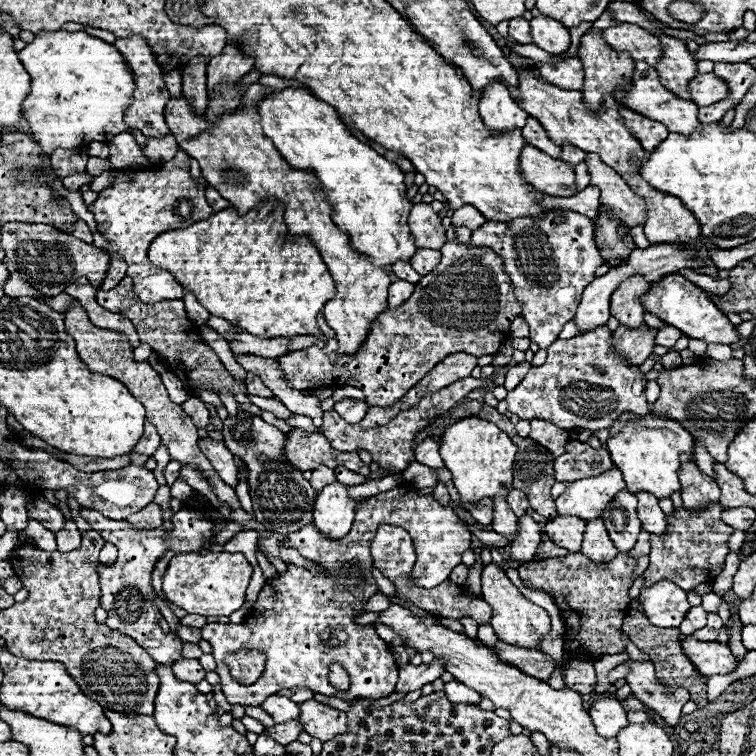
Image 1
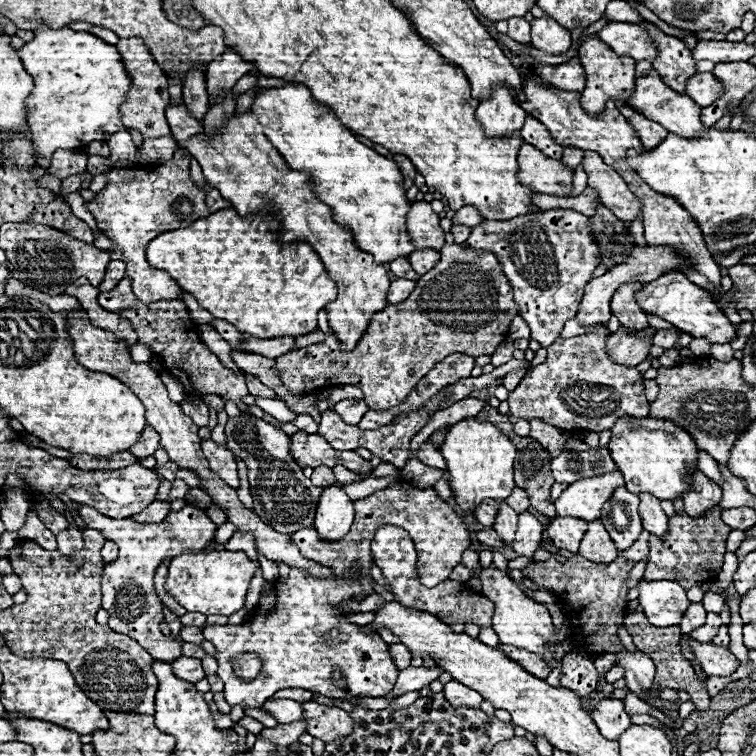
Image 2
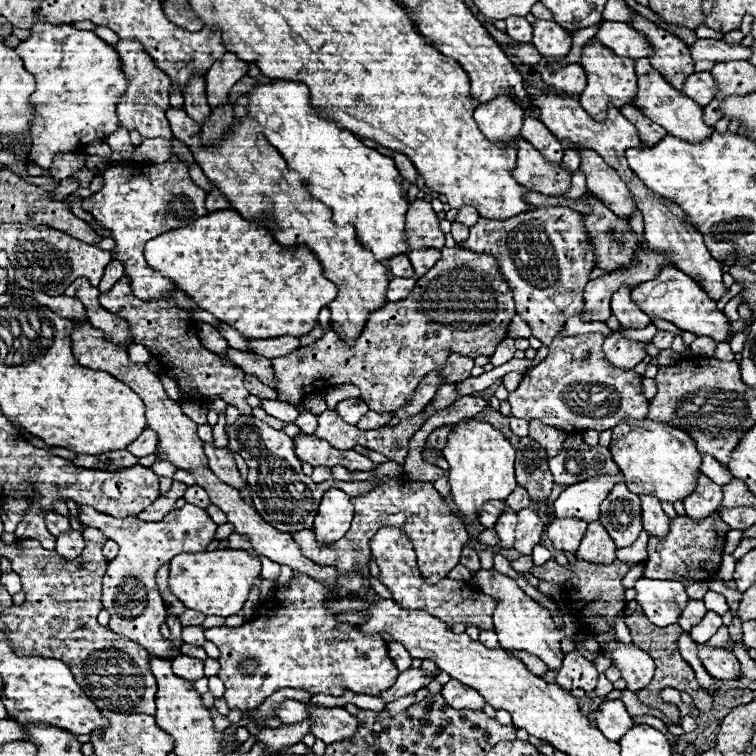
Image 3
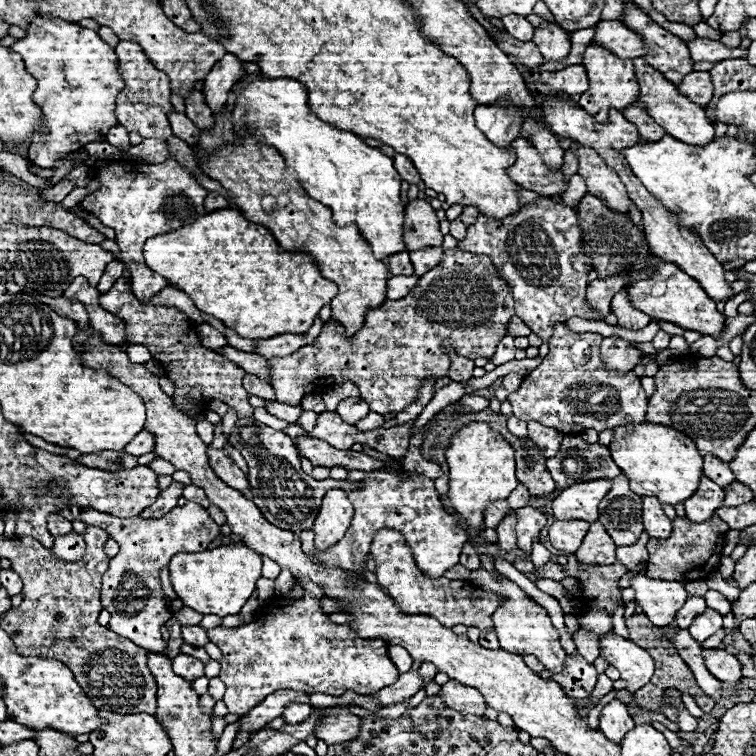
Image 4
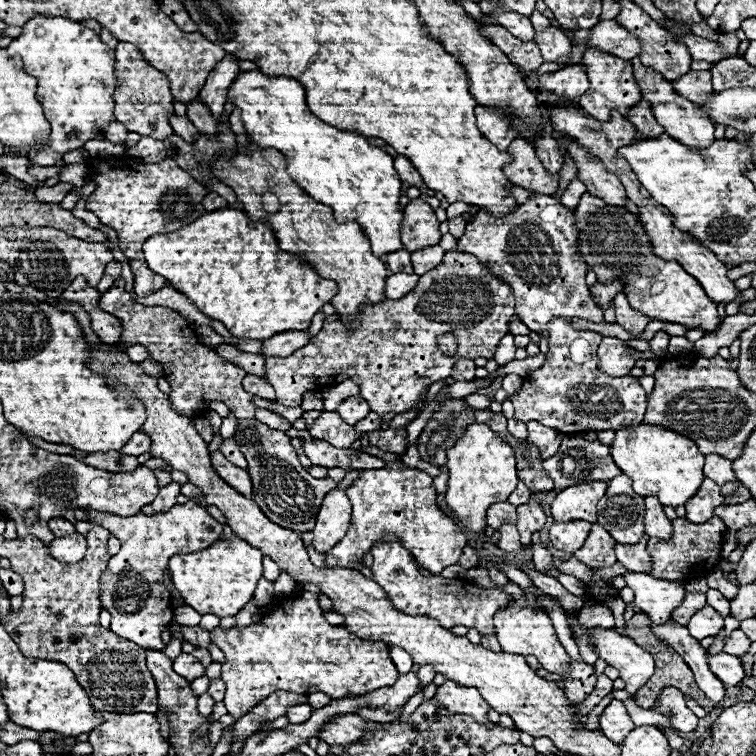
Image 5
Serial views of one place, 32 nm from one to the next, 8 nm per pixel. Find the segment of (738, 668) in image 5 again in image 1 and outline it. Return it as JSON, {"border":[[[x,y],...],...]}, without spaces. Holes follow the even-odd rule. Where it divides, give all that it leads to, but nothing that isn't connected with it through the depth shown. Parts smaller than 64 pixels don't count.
{"border":[[[682,636],[682,650],[690,662],[704,674],[730,674],[736,670],[738,662],[730,648],[718,642],[698,642],[694,636]]]}

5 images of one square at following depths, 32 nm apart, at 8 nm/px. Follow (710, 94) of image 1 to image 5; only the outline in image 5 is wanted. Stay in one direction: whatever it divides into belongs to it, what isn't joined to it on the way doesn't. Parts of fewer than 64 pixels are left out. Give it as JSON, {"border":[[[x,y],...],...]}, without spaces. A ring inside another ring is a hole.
{"border":[[[690,70],[688,74],[680,76],[678,80],[672,80],[672,88],[680,92],[680,96],[700,102],[708,92],[712,92],[712,72],[710,70]]]}

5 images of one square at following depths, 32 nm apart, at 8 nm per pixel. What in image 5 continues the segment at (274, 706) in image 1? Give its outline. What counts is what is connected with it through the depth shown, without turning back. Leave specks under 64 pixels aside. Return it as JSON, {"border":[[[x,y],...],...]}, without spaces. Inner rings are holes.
{"border":[[[308,704],[292,706],[292,708],[288,708],[288,712],[286,712],[286,716],[288,716],[288,720],[290,720],[292,724],[302,724],[302,722],[306,722],[306,720],[310,718],[310,714],[312,714],[312,708],[310,708]]]}

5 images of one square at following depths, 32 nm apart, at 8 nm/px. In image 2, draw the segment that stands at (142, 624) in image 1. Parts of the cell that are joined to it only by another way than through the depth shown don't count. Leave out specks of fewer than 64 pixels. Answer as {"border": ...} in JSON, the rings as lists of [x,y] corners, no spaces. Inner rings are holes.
{"border":[[[186,504],[182,510],[170,512],[160,524],[138,524],[130,518],[112,520],[110,516],[84,506],[80,506],[80,518],[88,524],[88,528],[100,530],[106,540],[116,542],[120,548],[118,558],[106,564],[102,574],[102,608],[110,612],[108,626],[114,632],[136,640],[154,660],[176,660],[176,656],[182,654],[182,644],[160,632],[164,614],[162,602],[154,588],[154,572],[164,560],[170,560],[184,552],[204,550],[214,540],[216,524],[206,516],[204,510],[192,504]]]}

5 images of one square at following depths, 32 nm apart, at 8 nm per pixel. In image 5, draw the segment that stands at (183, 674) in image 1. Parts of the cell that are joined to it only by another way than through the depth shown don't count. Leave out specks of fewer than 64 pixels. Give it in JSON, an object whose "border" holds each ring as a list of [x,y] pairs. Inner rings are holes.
{"border":[[[180,654],[176,660],[174,660],[174,670],[182,676],[182,678],[186,678],[186,680],[194,680],[194,678],[200,678],[200,676],[204,676],[204,668],[202,668],[202,664],[192,656],[192,654]]]}

